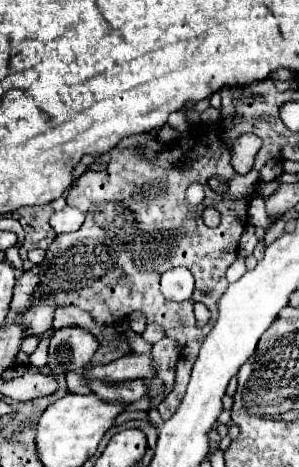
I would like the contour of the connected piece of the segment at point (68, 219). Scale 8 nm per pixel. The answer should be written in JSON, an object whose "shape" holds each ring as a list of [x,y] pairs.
{"shape":[[[65,206],[63,210],[55,212],[51,218],[49,218],[49,224],[53,226],[55,232],[75,232],[81,228],[85,220],[85,214],[77,208],[71,208],[71,206]]]}

